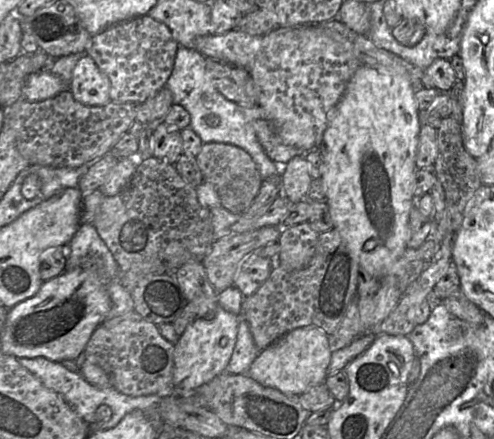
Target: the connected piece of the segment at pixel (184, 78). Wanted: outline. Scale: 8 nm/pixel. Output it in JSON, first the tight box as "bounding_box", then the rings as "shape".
{"bounding_box":[166,46,282,180],"shape":[[[179,46],[172,73],[166,83],[174,104],[183,106],[189,112],[190,128],[199,135],[203,143],[226,143],[242,148],[256,163],[263,180],[281,177],[282,168],[267,156],[242,108],[226,99],[215,87],[206,68],[206,59],[196,49]]]}

